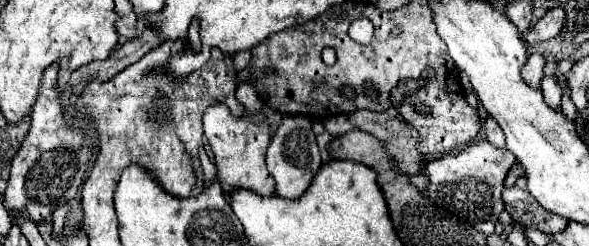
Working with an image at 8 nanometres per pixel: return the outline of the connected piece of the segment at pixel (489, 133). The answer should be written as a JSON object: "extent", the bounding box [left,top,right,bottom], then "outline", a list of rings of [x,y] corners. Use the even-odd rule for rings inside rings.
{"extent":[484,118,504,148],"outline":[[[486,118],[484,130],[486,130],[486,138],[490,144],[494,144],[496,148],[504,148],[504,132],[502,132],[502,128],[498,128],[498,124],[494,124],[494,120]]]}

